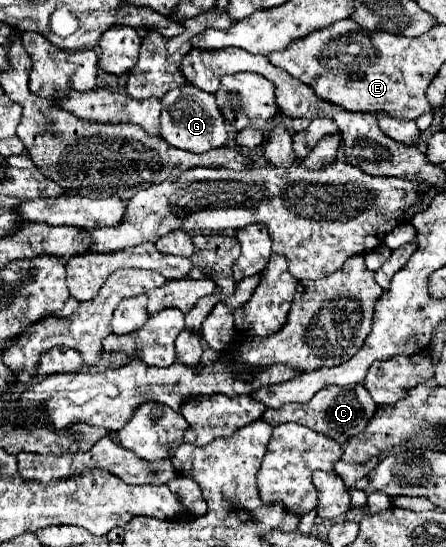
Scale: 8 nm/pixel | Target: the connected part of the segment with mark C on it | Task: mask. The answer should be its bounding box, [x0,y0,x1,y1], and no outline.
[263,385,377,443]

